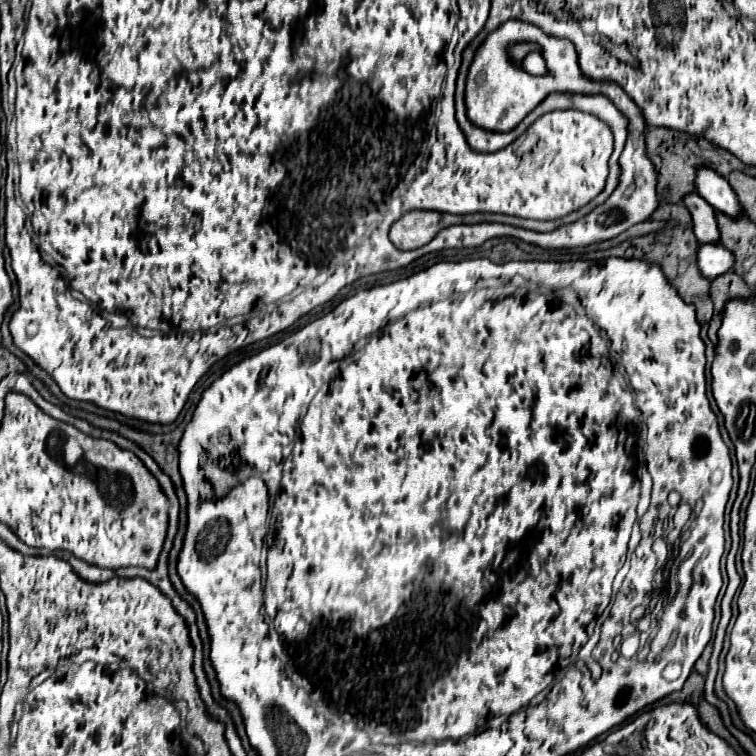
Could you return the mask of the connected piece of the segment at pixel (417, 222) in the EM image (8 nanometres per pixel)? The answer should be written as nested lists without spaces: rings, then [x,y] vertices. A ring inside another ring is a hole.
[[[408,211],[390,229],[390,241],[400,251],[412,251],[430,243],[444,227],[450,225],[472,225],[484,219],[474,219],[474,215],[448,215],[438,211]]]

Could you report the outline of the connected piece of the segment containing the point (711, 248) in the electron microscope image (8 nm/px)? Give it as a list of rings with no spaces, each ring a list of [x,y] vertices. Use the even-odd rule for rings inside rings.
[[[700,245],[698,267],[700,267],[700,273],[712,281],[712,279],[732,271],[734,255],[720,245]]]

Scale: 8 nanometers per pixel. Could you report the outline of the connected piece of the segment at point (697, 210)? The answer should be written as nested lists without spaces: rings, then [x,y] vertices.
[[[698,193],[686,195],[684,205],[692,213],[696,239],[700,243],[720,243],[720,233],[716,227],[716,211]]]

